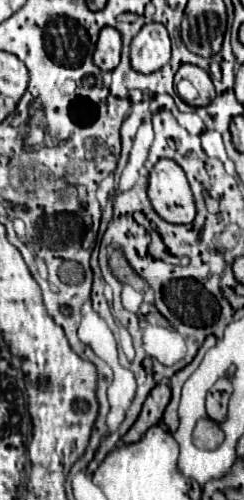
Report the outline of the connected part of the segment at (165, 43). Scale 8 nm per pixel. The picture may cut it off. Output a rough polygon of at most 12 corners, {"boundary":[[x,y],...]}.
{"boundary":[[151,22],[131,42],[131,66],[149,74],[171,58],[163,24]]}

